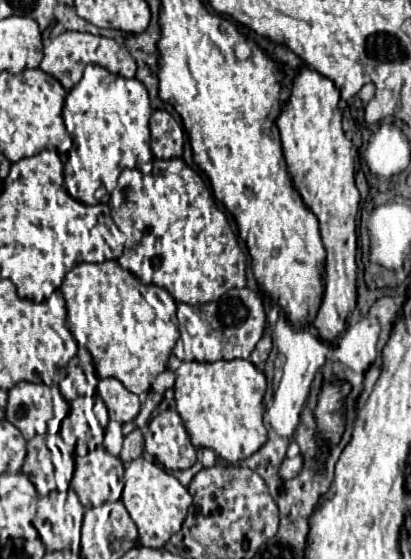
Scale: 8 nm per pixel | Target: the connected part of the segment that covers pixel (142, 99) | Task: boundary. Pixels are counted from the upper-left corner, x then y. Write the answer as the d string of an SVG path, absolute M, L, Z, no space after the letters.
M98 64L84 68L82 80L64 102L64 122L73 142L64 162L64 187L72 198L86 204L106 202L108 194L96 194L98 188L104 186L106 192L112 192L122 170L152 162L150 114L149 94L140 80L116 76Z

